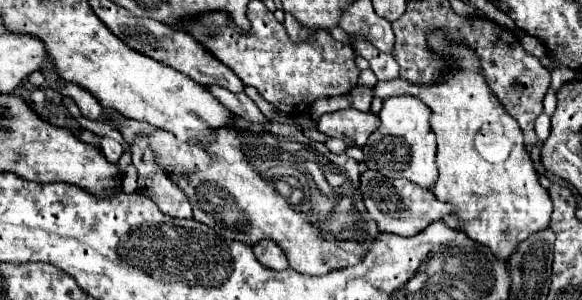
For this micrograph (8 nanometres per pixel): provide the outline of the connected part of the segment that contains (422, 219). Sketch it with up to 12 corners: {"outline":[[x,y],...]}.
{"outline":[[364,171],[368,213],[412,237],[456,213],[432,189]]}

